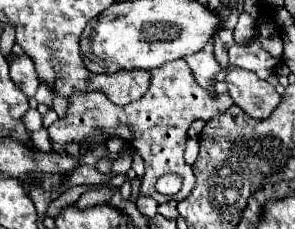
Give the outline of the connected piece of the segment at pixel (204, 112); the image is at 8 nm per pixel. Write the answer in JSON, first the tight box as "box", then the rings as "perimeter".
{"box":[47,60,233,204],"perimeter":[[[175,60],[175,62],[163,64],[161,68],[151,70],[149,90],[145,92],[143,98],[139,98],[127,106],[113,104],[103,92],[73,94],[69,100],[69,110],[67,110],[65,118],[53,122],[47,128],[47,132],[53,142],[57,142],[61,146],[67,146],[69,142],[77,142],[79,146],[85,146],[85,152],[91,152],[97,144],[107,144],[109,138],[125,140],[145,162],[141,194],[155,198],[159,204],[169,202],[171,196],[159,194],[155,190],[155,184],[163,174],[179,174],[183,178],[183,186],[173,196],[179,202],[191,192],[191,188],[195,184],[193,170],[183,160],[189,126],[195,120],[211,120],[211,118],[215,118],[215,114],[223,114],[223,110],[227,110],[229,106],[233,106],[233,102],[227,92],[215,94],[215,96],[209,94],[207,90],[203,90],[197,84],[187,62]]]}

